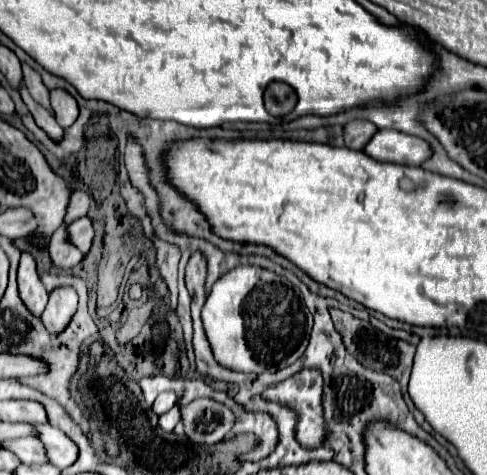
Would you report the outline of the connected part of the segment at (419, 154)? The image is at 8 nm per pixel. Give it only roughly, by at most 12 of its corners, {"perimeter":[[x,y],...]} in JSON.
{"perimeter":[[378,130],[364,152],[380,162],[420,166],[430,146],[398,130]]}

